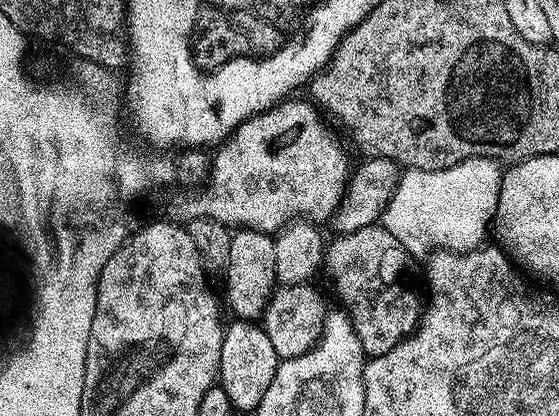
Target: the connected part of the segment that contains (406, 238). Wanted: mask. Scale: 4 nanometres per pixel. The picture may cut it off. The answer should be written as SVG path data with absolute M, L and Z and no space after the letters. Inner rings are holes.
M470 156L468 160L441 170L406 169L400 175L399 184L382 214L382 227L398 238L415 258L426 257L436 250L470 252L486 241L483 239L487 236L487 223L493 220L499 207L500 183L500 165L489 156Z

